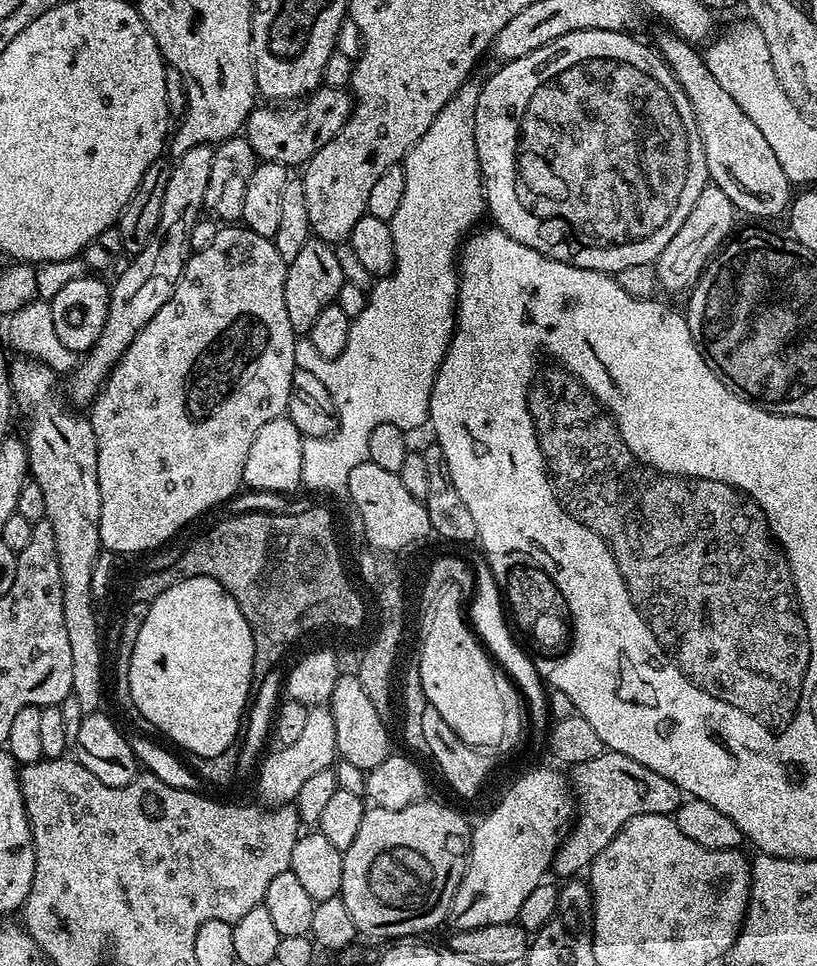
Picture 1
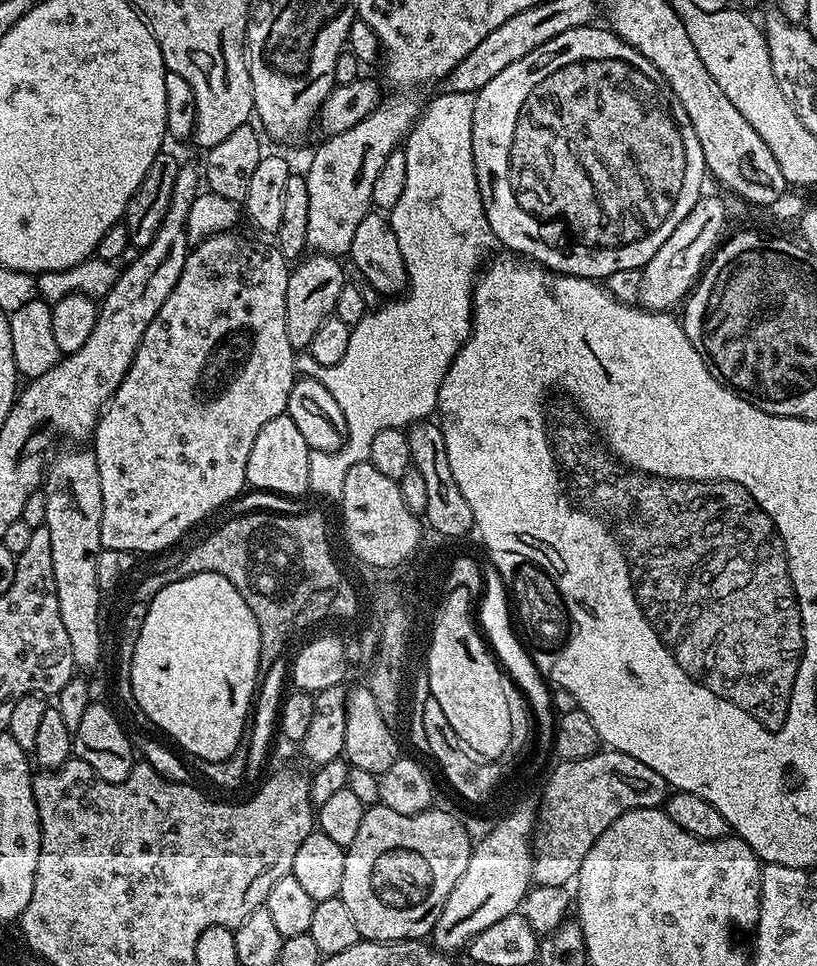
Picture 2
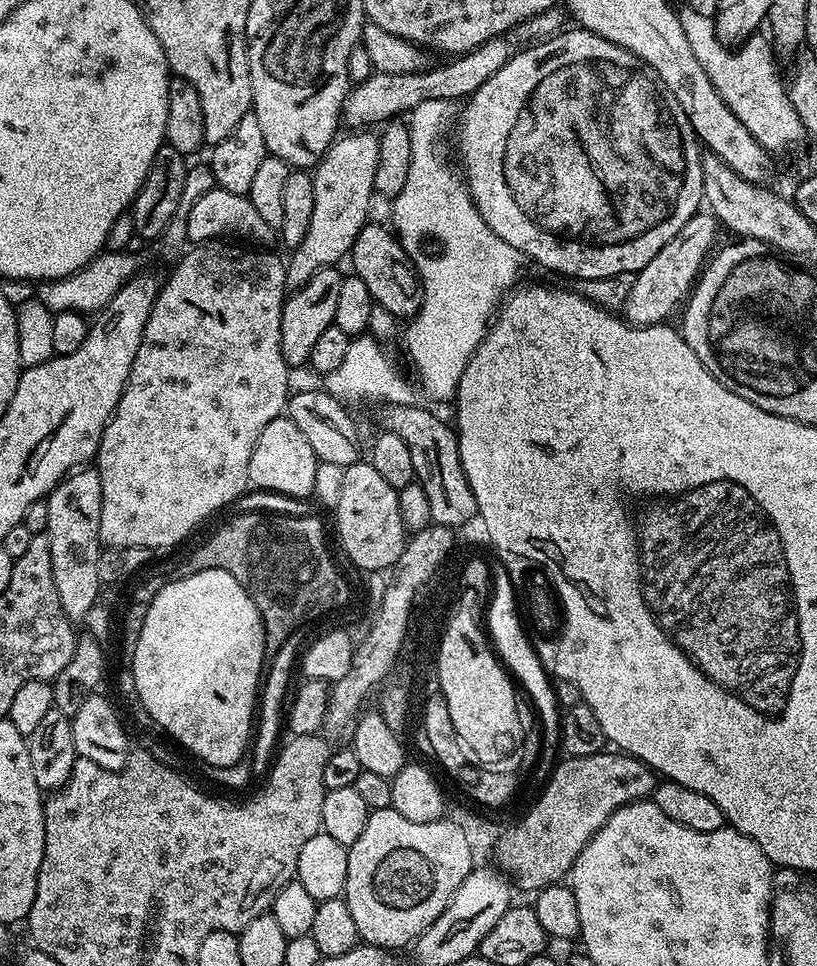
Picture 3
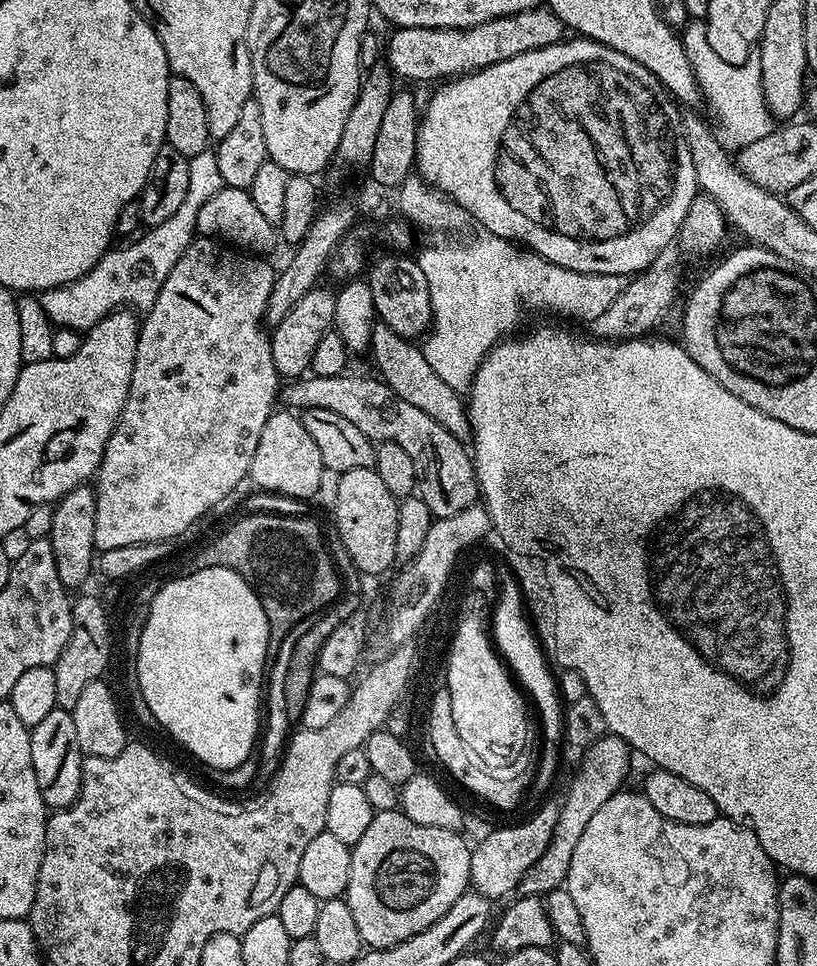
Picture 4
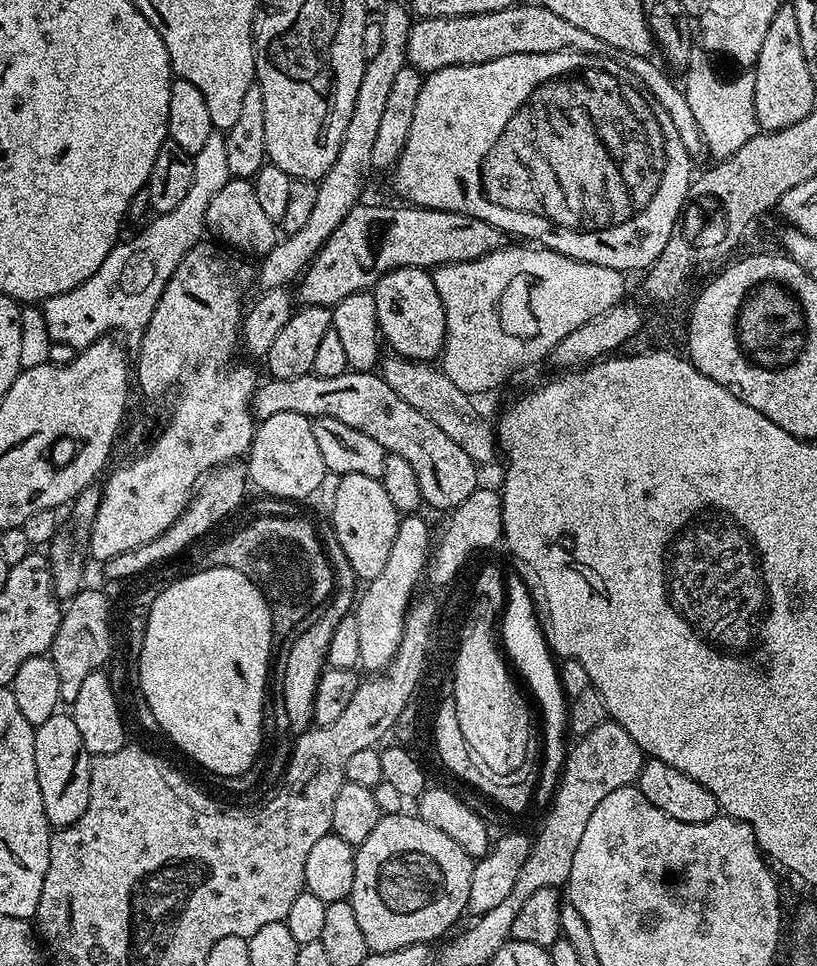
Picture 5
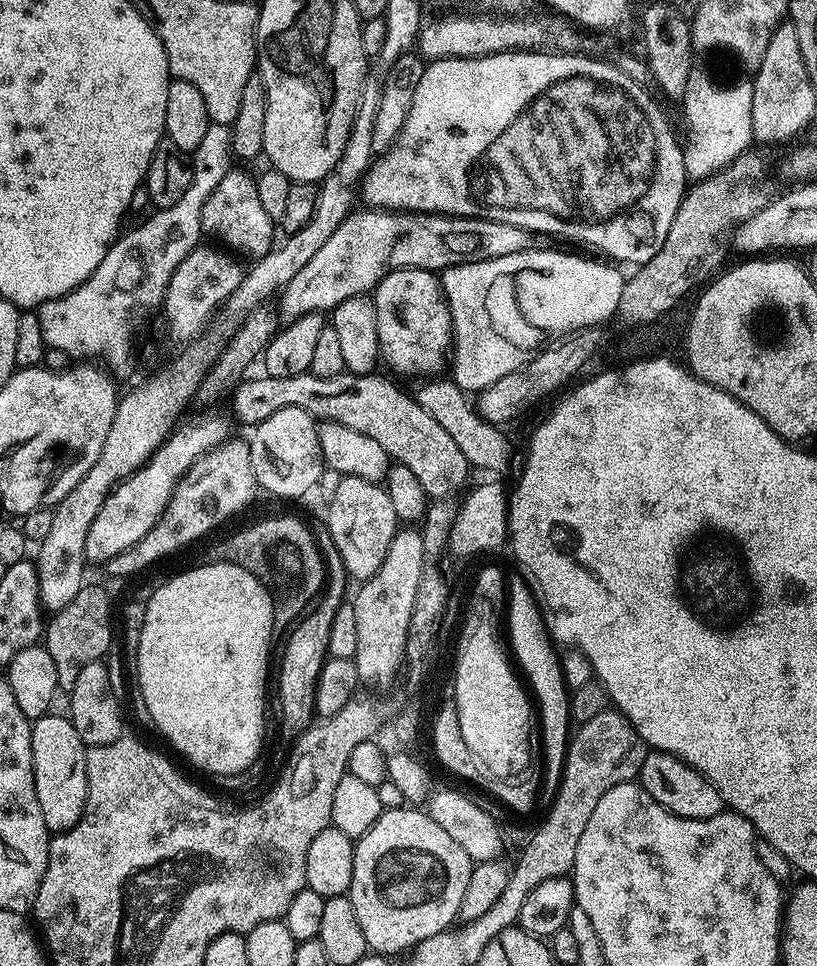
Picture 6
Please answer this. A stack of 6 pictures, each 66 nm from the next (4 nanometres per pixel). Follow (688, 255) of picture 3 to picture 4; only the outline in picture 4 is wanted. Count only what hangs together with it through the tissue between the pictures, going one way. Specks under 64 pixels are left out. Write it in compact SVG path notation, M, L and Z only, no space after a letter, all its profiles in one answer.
M657 262L643 272L633 275L625 283L624 289L610 302L610 306L598 318L590 321L591 335L613 342L635 340L649 335L648 332L668 312L668 307L676 300L676 287L680 284L680 276L672 264Z

